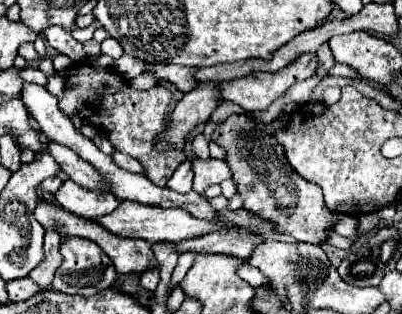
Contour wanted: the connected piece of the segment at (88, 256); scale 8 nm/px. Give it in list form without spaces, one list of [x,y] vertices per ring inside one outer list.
[[[68,238],[66,242],[60,244],[60,254],[64,256],[64,262],[62,266],[58,268],[56,276],[54,276],[54,282],[52,286],[58,290],[58,292],[64,292],[64,294],[78,294],[78,296],[84,296],[84,298],[90,298],[106,288],[110,288],[116,278],[118,278],[118,272],[114,270],[114,264],[110,262],[110,258],[102,252],[102,248],[98,248],[94,242],[90,240],[82,240],[82,238]]]

